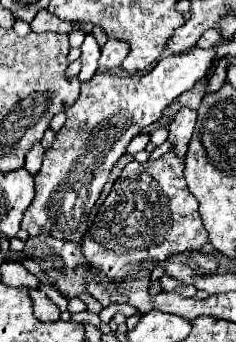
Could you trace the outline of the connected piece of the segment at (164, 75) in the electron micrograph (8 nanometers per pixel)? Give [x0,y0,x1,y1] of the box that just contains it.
[21,44,219,242]

